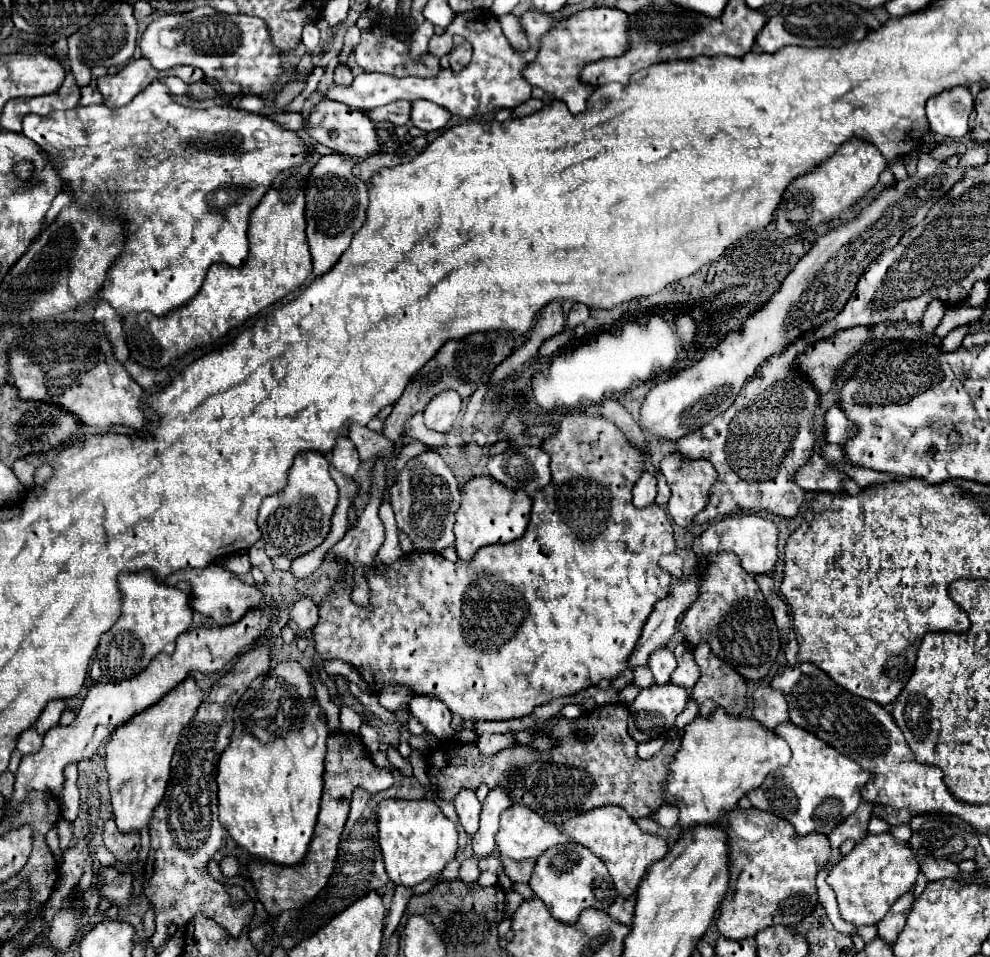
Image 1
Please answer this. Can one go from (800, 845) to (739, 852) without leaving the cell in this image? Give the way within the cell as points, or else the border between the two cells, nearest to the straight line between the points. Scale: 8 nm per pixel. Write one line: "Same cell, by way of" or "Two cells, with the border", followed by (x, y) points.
Same cell, by way of (796, 859), (758, 845)

